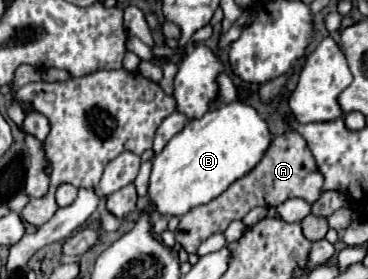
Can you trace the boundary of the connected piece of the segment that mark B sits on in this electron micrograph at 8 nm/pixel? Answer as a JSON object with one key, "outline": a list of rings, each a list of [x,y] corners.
{"outline":[[[236,100],[230,104],[220,106],[218,110],[206,112],[198,120],[190,120],[182,132],[178,132],[166,148],[154,156],[152,160],[152,174],[150,174],[150,188],[148,198],[156,204],[156,210],[166,216],[184,216],[184,212],[206,204],[220,196],[232,182],[246,176],[256,164],[262,160],[266,150],[270,148],[272,134],[266,120],[248,104]]]}

